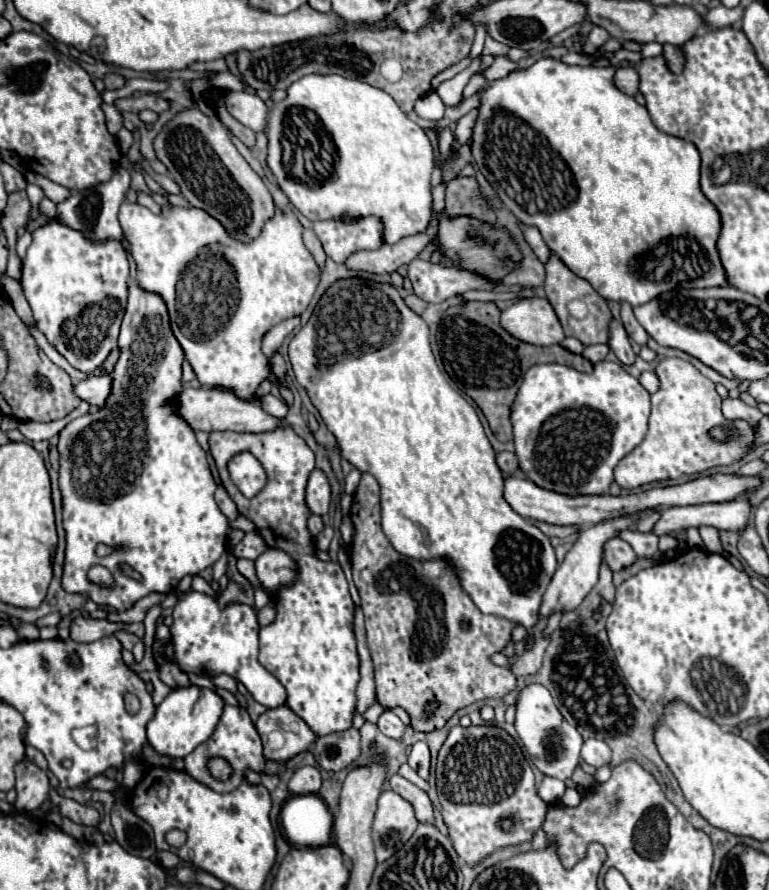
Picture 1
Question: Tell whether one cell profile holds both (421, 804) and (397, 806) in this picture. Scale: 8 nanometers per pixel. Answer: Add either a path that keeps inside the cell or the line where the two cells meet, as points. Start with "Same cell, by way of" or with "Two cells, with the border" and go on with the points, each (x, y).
Two cells, with the border (390, 788), (395, 793), (401, 795), (406, 802), (410, 803), (420, 824)

